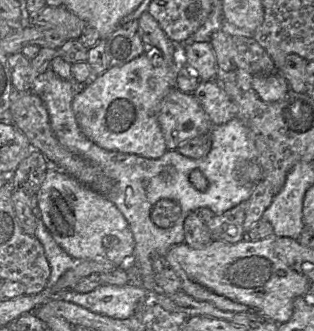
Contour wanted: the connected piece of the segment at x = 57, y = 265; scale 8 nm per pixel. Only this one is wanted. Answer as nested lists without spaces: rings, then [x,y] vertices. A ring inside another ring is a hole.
[[[42,218],[37,219],[35,237],[44,247],[46,258],[50,264],[51,273],[46,288],[53,287],[60,277],[71,269],[76,260],[68,255],[54,240],[51,233],[45,226]]]

